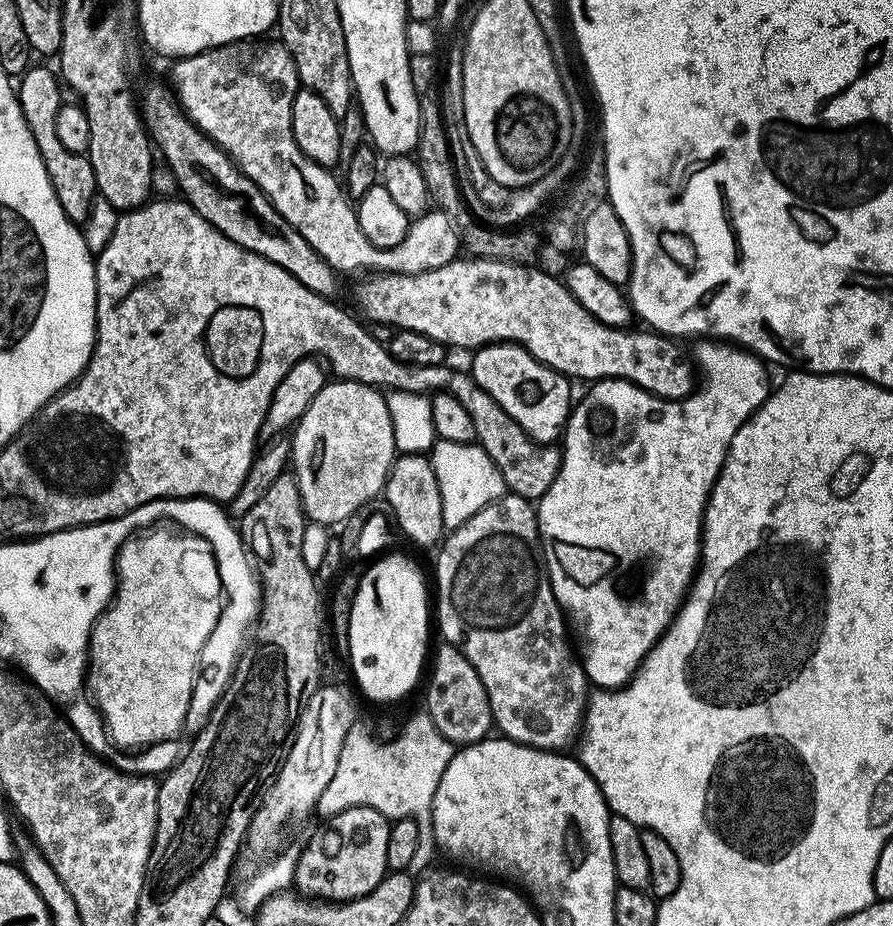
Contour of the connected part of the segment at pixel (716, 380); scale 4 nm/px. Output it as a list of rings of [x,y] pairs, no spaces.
[[[704,338],[694,351],[694,364],[702,383],[685,400],[659,400],[644,392],[629,380],[598,380],[584,397],[575,401],[568,413],[568,423],[562,433],[562,459],[560,472],[554,478],[550,490],[540,497],[535,505],[536,521],[540,527],[540,541],[544,543],[544,562],[548,565],[548,577],[556,600],[570,625],[571,631],[580,639],[578,656],[584,666],[589,681],[600,690],[619,690],[635,676],[657,640],[663,636],[672,619],[680,611],[700,566],[700,538],[704,535],[704,511],[708,505],[708,495],[712,493],[714,482],[724,468],[728,447],[736,431],[741,428],[757,408],[762,407],[770,395],[768,372],[765,361],[759,356],[731,342],[721,342],[716,338]]]

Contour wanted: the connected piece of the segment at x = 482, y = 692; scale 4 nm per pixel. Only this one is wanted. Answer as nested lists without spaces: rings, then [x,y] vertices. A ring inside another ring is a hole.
[[[447,642],[442,644],[434,658],[424,708],[439,733],[456,746],[476,744],[487,739],[491,733],[489,730],[494,726],[489,696],[477,671],[459,648]]]

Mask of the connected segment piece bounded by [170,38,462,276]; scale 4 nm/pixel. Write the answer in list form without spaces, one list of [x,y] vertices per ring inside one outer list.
[[[249,38],[235,40],[232,44],[220,44],[193,56],[175,61],[172,68],[171,87],[180,102],[180,107],[188,113],[195,124],[211,138],[219,148],[224,149],[251,180],[268,196],[268,200],[310,242],[312,249],[337,273],[364,272],[360,274],[379,274],[397,272],[417,276],[426,270],[438,270],[461,255],[460,233],[456,231],[450,217],[439,210],[429,210],[423,216],[415,217],[406,230],[406,238],[393,248],[379,248],[362,234],[362,226],[356,217],[355,207],[350,203],[341,181],[329,169],[318,166],[306,154],[298,150],[298,142],[292,137],[290,110],[298,91],[296,67],[286,46],[272,38]]]

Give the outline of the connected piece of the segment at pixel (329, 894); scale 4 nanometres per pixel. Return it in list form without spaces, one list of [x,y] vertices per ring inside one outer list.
[[[347,808],[331,817],[321,832],[312,836],[312,841],[295,857],[296,874],[294,888],[299,895],[305,898],[315,898],[329,902],[353,900],[362,898],[382,882],[382,878],[389,871],[386,862],[386,842],[390,842],[390,821],[378,810],[373,808]]]

